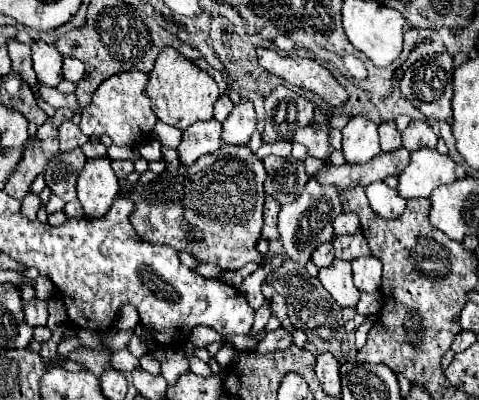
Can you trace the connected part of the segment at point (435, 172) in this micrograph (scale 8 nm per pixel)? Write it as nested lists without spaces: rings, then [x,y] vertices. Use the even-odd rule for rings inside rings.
[[[416,150],[400,174],[398,194],[402,198],[428,198],[434,188],[456,180],[456,162],[438,150]]]

